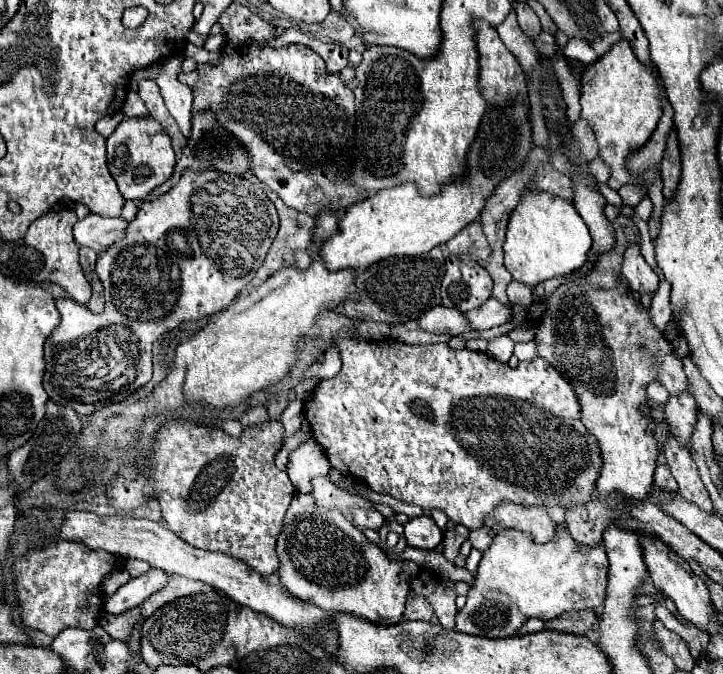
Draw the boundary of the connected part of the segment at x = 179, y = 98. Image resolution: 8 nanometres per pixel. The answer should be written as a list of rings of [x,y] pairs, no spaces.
[[[173,56],[163,64],[161,74],[157,76],[157,86],[167,104],[167,110],[177,120],[183,136],[189,136],[191,130],[191,112],[193,112],[193,92],[187,84],[177,80],[181,68],[181,56]]]

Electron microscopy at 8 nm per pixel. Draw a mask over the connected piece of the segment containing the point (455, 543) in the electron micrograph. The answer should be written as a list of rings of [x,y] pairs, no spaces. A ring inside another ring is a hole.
[[[457,526],[455,530],[447,530],[445,532],[445,540],[443,540],[443,556],[449,560],[449,562],[455,562],[455,554],[459,552],[461,544],[465,542],[467,538],[467,528],[465,526]]]

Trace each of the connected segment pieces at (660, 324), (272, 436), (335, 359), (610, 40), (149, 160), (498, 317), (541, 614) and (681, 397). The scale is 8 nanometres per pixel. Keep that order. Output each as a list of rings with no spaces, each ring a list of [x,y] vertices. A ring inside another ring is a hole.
[[[661,280],[659,288],[657,288],[657,296],[653,296],[653,302],[651,302],[651,308],[649,308],[651,324],[653,324],[661,334],[665,332],[665,326],[667,326],[667,322],[669,322],[671,316],[673,316],[669,296],[671,296],[671,286],[669,286],[667,280]]]
[[[271,420],[263,426],[249,426],[241,438],[233,438],[219,428],[205,428],[189,422],[167,422],[155,442],[155,456],[151,458],[151,470],[147,474],[139,472],[139,466],[125,464],[117,480],[107,488],[107,498],[115,508],[137,508],[151,494],[155,494],[161,512],[165,512],[165,522],[171,532],[187,544],[193,544],[201,550],[221,550],[229,556],[235,556],[249,564],[255,572],[275,574],[279,570],[277,558],[277,538],[285,524],[285,514],[295,496],[295,488],[287,476],[275,468],[275,454],[281,446],[283,426],[277,420]]]
[[[331,346],[331,348],[327,348],[327,354],[325,354],[325,360],[323,362],[311,364],[309,376],[327,380],[327,378],[333,378],[339,370],[341,370],[341,356],[339,356],[337,346]]]
[[[615,32],[613,36],[603,36],[603,38],[599,38],[595,44],[593,44],[593,48],[595,48],[595,52],[597,52],[597,56],[603,56],[613,44],[617,44],[621,40],[621,32]]]
[[[151,116],[123,118],[115,132],[107,138],[107,166],[125,200],[145,200],[155,186],[171,178],[175,168],[175,152],[169,134]]]
[[[489,298],[485,304],[481,304],[481,308],[475,308],[471,312],[467,312],[465,316],[469,316],[469,322],[473,324],[473,328],[477,330],[487,330],[487,328],[495,328],[501,326],[505,322],[511,320],[511,308],[513,304],[501,304],[495,298]]]
[[[559,526],[561,532],[549,544],[533,544],[529,536],[523,532],[499,532],[495,534],[493,544],[483,554],[477,576],[471,582],[471,590],[467,594],[467,604],[459,610],[455,620],[455,630],[473,636],[485,638],[509,638],[517,636],[519,628],[529,618],[539,618],[543,622],[553,620],[565,612],[581,612],[581,610],[597,610],[605,600],[605,584],[607,584],[607,570],[609,562],[605,560],[605,548],[581,548],[565,526]]]
[[[681,392],[675,396],[669,396],[669,400],[663,404],[665,420],[673,426],[673,436],[683,438],[689,442],[689,428],[693,426],[693,416],[697,416],[697,404],[689,392]]]

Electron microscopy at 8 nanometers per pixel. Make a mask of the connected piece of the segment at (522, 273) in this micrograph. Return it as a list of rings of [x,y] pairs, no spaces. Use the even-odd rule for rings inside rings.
[[[527,192],[507,224],[507,240],[503,246],[505,268],[511,272],[513,280],[537,286],[549,278],[581,270],[587,262],[591,244],[589,228],[573,204],[549,192]]]

